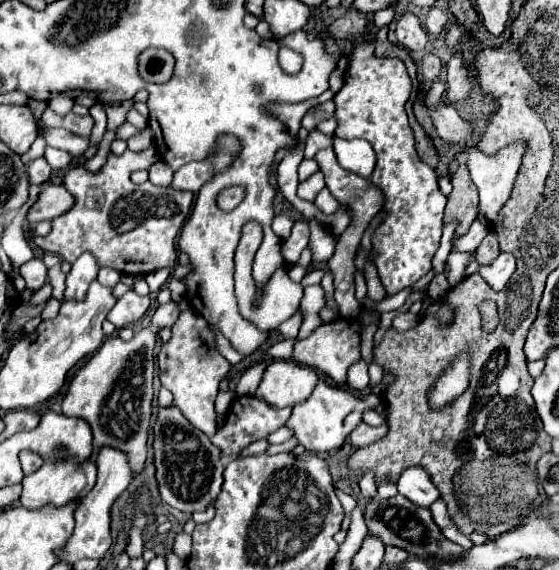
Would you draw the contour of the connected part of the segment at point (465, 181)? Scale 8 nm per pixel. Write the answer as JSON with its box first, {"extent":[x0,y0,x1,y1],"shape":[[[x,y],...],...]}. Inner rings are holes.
{"extent":[444,160,478,234],"shape":[[[458,160],[449,164],[452,192],[449,195],[444,212],[444,220],[460,220],[456,234],[466,234],[472,222],[478,216],[478,189],[472,182],[466,163],[462,161],[458,169]]]}

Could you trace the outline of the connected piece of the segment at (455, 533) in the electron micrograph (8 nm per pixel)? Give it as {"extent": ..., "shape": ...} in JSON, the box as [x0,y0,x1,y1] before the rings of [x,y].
{"extent":[430,498,474,550],"shape":[[[438,498],[438,500],[430,506],[430,512],[432,512],[434,522],[438,524],[438,528],[442,530],[442,534],[444,534],[448,540],[460,544],[464,550],[470,550],[470,548],[474,546],[472,540],[470,540],[466,534],[462,534],[462,532],[454,526],[454,522],[450,520],[450,516],[448,516],[448,512],[446,512],[446,504],[444,504],[442,498]]]}

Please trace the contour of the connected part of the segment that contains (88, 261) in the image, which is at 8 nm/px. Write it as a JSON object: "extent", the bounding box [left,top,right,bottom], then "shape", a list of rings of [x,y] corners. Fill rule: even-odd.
{"extent":[64,252,100,302],"shape":[[[88,252],[82,254],[74,264],[70,274],[66,276],[66,290],[64,290],[64,302],[66,300],[84,300],[90,282],[96,278],[100,266],[96,264],[96,258]]]}

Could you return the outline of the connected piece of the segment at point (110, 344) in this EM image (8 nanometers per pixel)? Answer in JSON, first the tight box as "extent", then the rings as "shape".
{"extent":[62,300,180,476],"shape":[[[170,300],[168,304],[160,304],[154,312],[150,328],[136,332],[134,338],[128,342],[120,340],[116,334],[108,336],[98,348],[98,352],[94,352],[90,360],[74,372],[62,400],[62,414],[78,416],[90,424],[94,434],[92,460],[98,458],[98,450],[102,446],[110,446],[122,450],[128,456],[128,464],[134,476],[138,476],[144,470],[148,428],[152,418],[154,340],[158,336],[158,328],[172,326],[178,314],[180,310],[174,304],[174,300]]]}

